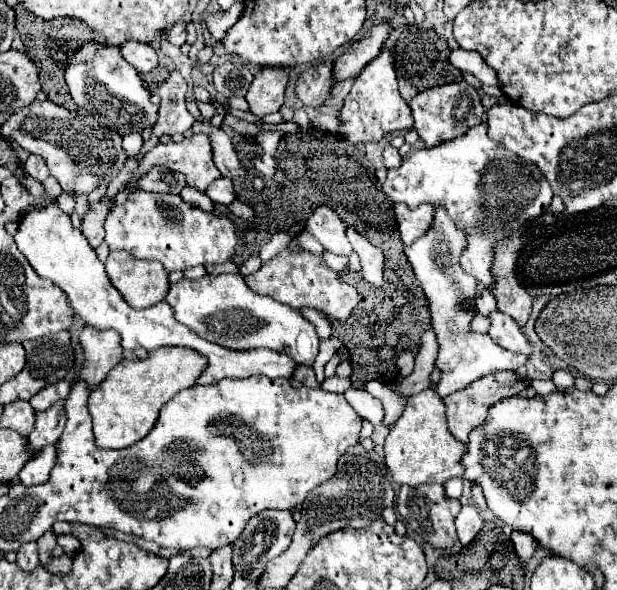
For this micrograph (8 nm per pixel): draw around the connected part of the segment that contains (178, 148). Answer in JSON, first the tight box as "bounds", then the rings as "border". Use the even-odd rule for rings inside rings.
{"bounds":[126,135,220,191],"border":[[[190,135],[190,137],[182,137],[182,139],[174,139],[170,143],[158,143],[156,147],[152,147],[148,153],[144,153],[140,159],[138,159],[138,167],[136,171],[132,171],[132,177],[128,179],[126,187],[130,187],[130,191],[136,191],[138,187],[138,181],[142,175],[146,175],[152,167],[156,165],[162,165],[162,167],[170,167],[172,171],[178,171],[178,173],[184,173],[186,175],[186,181],[188,185],[204,191],[212,181],[216,181],[220,177],[220,171],[218,167],[214,165],[212,161],[212,147],[210,147],[210,141],[206,135]]]}

